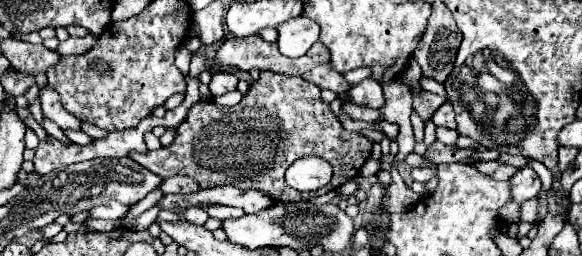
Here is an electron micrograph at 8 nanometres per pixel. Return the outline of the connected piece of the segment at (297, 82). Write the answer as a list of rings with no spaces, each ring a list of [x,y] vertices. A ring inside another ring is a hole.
[[[265,70],[265,72],[261,72],[259,80],[251,84],[249,92],[243,96],[243,100],[239,104],[227,108],[227,106],[217,106],[213,100],[201,100],[201,102],[193,104],[187,118],[177,126],[177,136],[175,136],[173,144],[161,146],[157,150],[147,150],[143,154],[129,152],[129,158],[133,158],[135,162],[139,162],[141,166],[145,166],[147,170],[151,170],[153,174],[157,174],[161,178],[183,174],[183,176],[193,178],[201,188],[215,188],[215,186],[231,184],[231,186],[243,188],[243,190],[255,188],[255,190],[267,192],[273,200],[301,202],[301,200],[309,200],[309,198],[327,194],[327,192],[339,188],[341,184],[345,184],[347,180],[359,176],[363,162],[371,156],[371,148],[373,148],[373,142],[367,136],[343,130],[341,122],[337,120],[337,116],[333,114],[329,104],[321,100],[321,90],[315,84],[311,84],[299,76],[275,74],[275,72]],[[311,154],[325,158],[333,166],[333,178],[327,186],[319,188],[317,192],[297,192],[295,188],[291,188],[285,182],[285,170],[295,160],[299,160],[303,156],[311,156]]]

